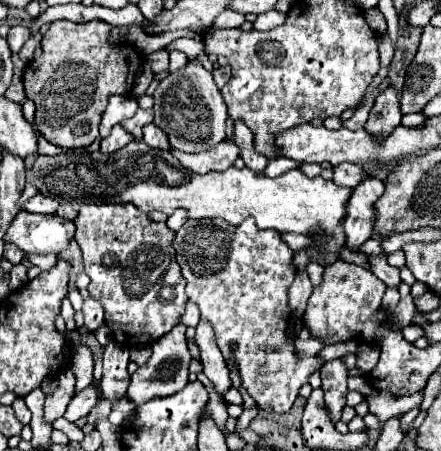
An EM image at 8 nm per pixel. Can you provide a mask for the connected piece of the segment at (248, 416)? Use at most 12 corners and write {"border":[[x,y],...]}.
{"border":[[256,409],[244,410],[237,420],[235,433],[248,428],[257,416]]}

